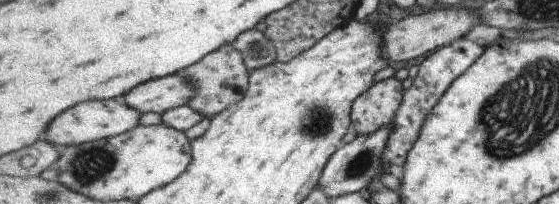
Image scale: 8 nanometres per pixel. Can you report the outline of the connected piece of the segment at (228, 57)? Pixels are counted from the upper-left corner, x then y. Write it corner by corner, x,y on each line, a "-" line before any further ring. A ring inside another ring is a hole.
225,44
217,52
205,56
199,63
179,71
178,74
181,78
189,80
193,86
197,86
197,94
193,96
188,106
191,106
195,112
203,114
207,119
235,106
241,98
245,98
251,79
248,64
245,64
244,56
241,56
235,44

